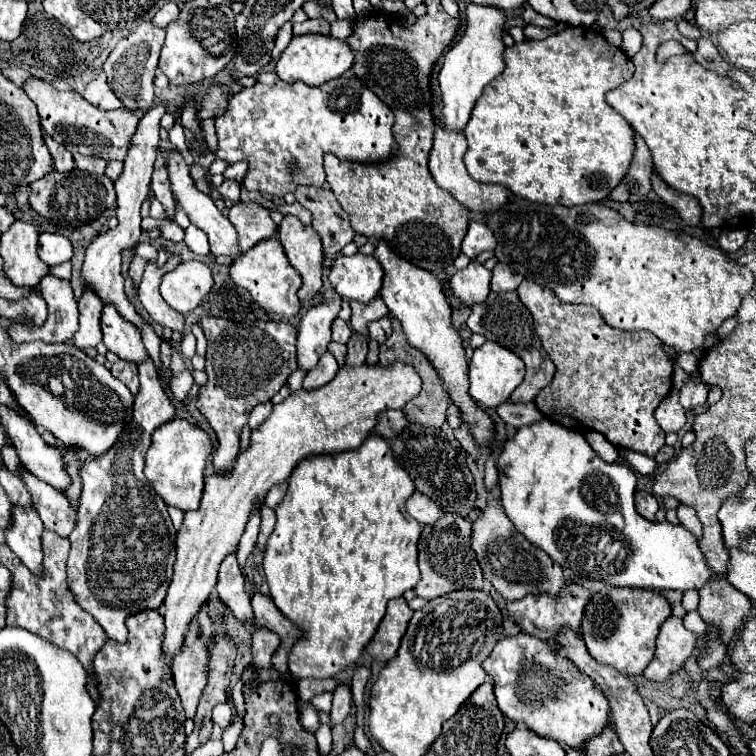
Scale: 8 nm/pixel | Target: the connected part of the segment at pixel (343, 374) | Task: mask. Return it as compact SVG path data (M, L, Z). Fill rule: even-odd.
M394 362L390 366L380 364L362 364L362 366L344 366L338 370L336 378L328 382L326 386L320 386L320 390L298 390L292 392L282 404L276 404L270 418L260 424L256 430L252 430L250 448L242 452L236 460L236 466L228 474L210 474L204 484L204 494L200 500L200 506L196 510L184 512L182 526L176 534L176 562L174 562L174 578L170 582L168 594L164 598L164 618L166 618L166 640L164 640L164 656L172 660L172 656L180 650L184 636L188 632L188 622L200 612L200 608L210 598L210 592L214 590L218 582L218 566L220 562L236 552L240 536L246 528L248 516L256 504L258 498L264 498L268 490L274 484L280 484L288 480L294 466L312 454L332 454L332 452L344 452L358 448L374 430L374 424L378 416L390 408L404 408L416 394L422 390L422 378L416 374L412 366L406 362Z

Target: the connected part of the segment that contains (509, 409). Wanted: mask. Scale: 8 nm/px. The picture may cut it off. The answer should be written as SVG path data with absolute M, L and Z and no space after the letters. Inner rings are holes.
M506 402L496 412L506 424L510 424L514 428L520 428L520 426L526 426L526 424L532 424L532 422L538 422L544 418L534 402L530 402L530 404Z

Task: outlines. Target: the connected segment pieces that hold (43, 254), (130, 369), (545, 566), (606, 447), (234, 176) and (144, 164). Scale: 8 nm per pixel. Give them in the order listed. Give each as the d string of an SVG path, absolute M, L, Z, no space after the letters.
M44 232L40 234L40 246L38 246L38 256L48 264L48 266L58 266L62 262L68 262L72 258L72 244L66 236L62 234L50 234Z
M118 360L112 364L110 372L114 374L114 378L122 380L126 386L130 386L130 392L136 394L138 392L138 374L136 374L136 366L132 366L130 362Z
M494 500L486 506L476 522L472 522L472 550L480 562L484 576L496 588L496 592L506 600L520 600L526 594L558 594L564 590L566 576L562 568L548 558L548 554L534 544L530 544L508 520L500 500Z
M586 432L584 438L592 446L592 450L596 450L596 454L600 454L600 458L604 458L606 462L614 462L618 458L616 448L600 432Z
M236 162L236 164L232 164L232 166L228 166L228 168L226 168L224 176L242 184L242 178L244 178L246 170L248 170L248 164L246 164L246 162Z
M156 104L154 108L150 108L144 118L140 120L138 124L138 130L132 138L132 148L124 160L124 172L122 176L118 178L118 182L114 184L116 188L116 196L118 196L118 202L116 202L116 216L118 216L118 226L114 230L108 230L106 234L100 234L96 236L88 250L86 250L86 258L84 258L84 268L82 268L82 278L88 286L92 286L96 290L96 294L106 302L106 304L114 304L120 314L132 322L134 326L140 328L142 332L142 338L144 338L144 346L146 346L146 352L148 356L152 358L156 370L158 370L158 380L162 384L162 388L166 388L166 380L164 376L160 374L160 366L162 366L162 360L160 360L160 344L162 340L156 336L156 332L152 330L150 324L144 322L144 318L136 312L136 308L130 304L130 300L126 298L124 294L124 276L122 276L122 270L120 270L120 264L122 264L122 252L124 250L132 250L138 240L140 240L140 206L142 202L146 200L148 196L148 186L150 186L150 176L152 176L152 166L154 166L154 160L156 160L156 146L160 144L160 118L164 116L166 112L166 106L164 104Z

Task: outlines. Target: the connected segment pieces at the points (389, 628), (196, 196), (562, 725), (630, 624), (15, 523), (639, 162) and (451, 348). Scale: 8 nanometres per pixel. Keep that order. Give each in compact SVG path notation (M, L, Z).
M396 598L392 602L388 602L386 616L382 618L374 638L368 642L366 652L372 658L380 658L380 660L394 658L410 618L412 618L412 610L408 608L404 598Z
M166 150L166 152L164 152L164 158L166 158L168 178L170 178L170 188L172 188L174 196L176 196L176 200L180 202L180 206L184 208L184 212L188 214L190 222L196 224L200 230L204 230L204 232L208 234L212 254L216 254L216 256L226 254L226 256L238 258L238 256L240 256L240 248L238 248L238 242L236 242L238 236L236 236L234 226L230 224L230 220L228 220L226 216L222 216L222 212L216 208L214 200L212 200L208 194L202 194L200 190L196 190L196 186L194 186L194 182L192 182L192 178L190 178L190 170L188 170L186 160L184 160L178 152L174 152L174 150Z
M530 634L502 638L484 660L484 670L492 678L496 704L506 718L514 724L524 724L538 736L552 738L562 746L580 748L580 744L584 746L610 722L608 700L592 678L576 670L568 658Z
M606 586L602 592L594 594L590 604L586 606L582 620L582 638L594 660L616 668L624 676L638 676L650 664L660 624L670 614L670 602L654 590Z
M12 506L12 530L6 530L6 544L34 574L42 572L42 522L34 510Z
M638 136L628 174L610 192L610 198L618 200L618 202L636 202L636 200L644 198L650 192L650 176L652 176L650 152L644 146L644 140Z
M378 240L374 258L382 264L384 270L380 296L386 302L390 316L402 322L402 330L408 342L414 348L424 350L426 358L432 362L432 366L436 366L438 374L444 380L450 400L460 408L462 418L464 422L470 424L470 432L474 434L474 438L478 442L490 442L494 434L494 422L468 396L468 364L464 358L464 348L460 344L460 334L452 326L452 310L442 292L440 280L432 272L420 270L418 266L412 266L408 260L392 254L392 250L388 250L388 244L384 240Z

